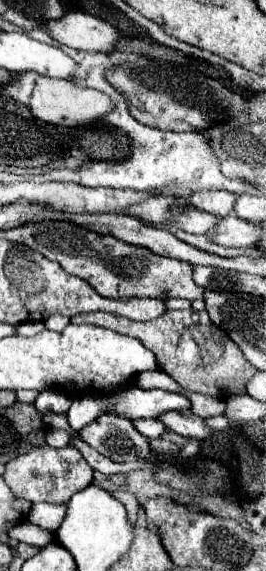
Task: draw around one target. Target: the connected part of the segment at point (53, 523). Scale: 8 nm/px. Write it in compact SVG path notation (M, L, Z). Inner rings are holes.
M38 503L38 505L32 505L34 507L34 515L32 511L28 513L28 521L36 523L36 525L42 525L44 529L48 531L56 531L64 519L64 513L66 513L66 505L52 505L52 503Z

